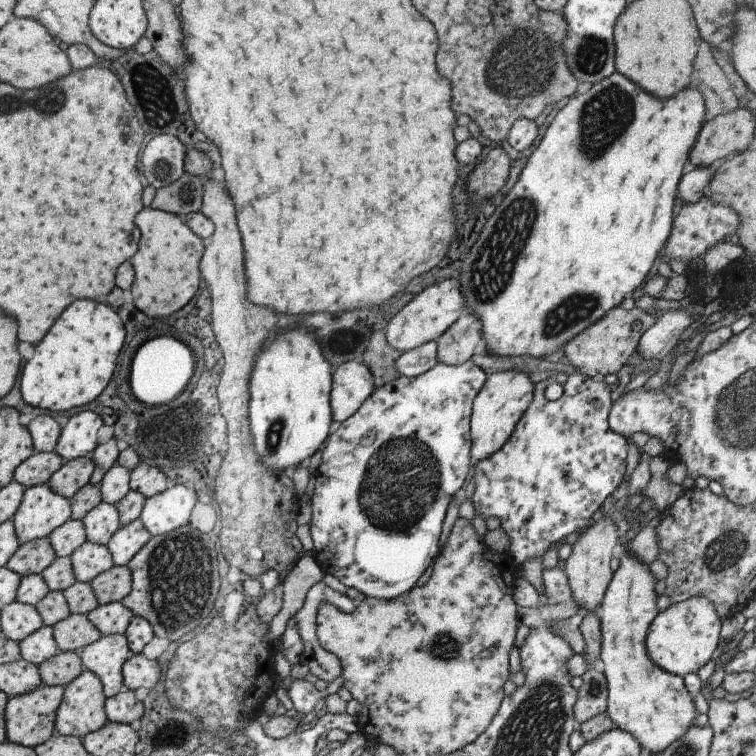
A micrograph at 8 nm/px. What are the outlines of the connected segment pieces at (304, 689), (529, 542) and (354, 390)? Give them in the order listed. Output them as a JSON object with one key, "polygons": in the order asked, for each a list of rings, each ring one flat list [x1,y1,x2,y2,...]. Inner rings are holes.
{"polygons":[[[341,674,327,684,327,687,321,691,316,690,311,683,303,679,293,679,288,689,287,696,292,703,295,712,299,715,306,715,314,710,317,701,323,700,329,694,336,693,342,685]],[[579,370,567,375,557,400,544,397,546,382,534,386,532,400,517,422,511,437,491,458,475,464,473,470,474,489,471,503,475,515,485,520,498,518,499,528,509,539,509,556,515,568,523,566,527,559,541,558,549,545,569,536,572,532,581,534,591,526,591,515,598,510,607,496,624,479,627,440,615,434,607,426,611,405,610,386,603,377,586,376]],[[350,361,337,366,331,375,331,419,346,421,370,397,374,386,371,372,362,363]]]}

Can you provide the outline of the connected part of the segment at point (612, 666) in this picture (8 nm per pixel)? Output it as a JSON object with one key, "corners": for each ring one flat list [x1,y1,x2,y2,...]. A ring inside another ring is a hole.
{"corners":[[625,546,623,557,619,560,619,568,615,570,611,582,606,587,606,593,603,594,603,600,596,612,600,623,601,642,598,667,605,678,608,692,606,714,615,724,615,728,635,738,639,750,642,750,644,755,659,754,667,746,679,740,683,734,687,734,685,730,694,725,698,713,693,704,693,695,687,692,682,678,655,667,655,664,647,658,643,646,645,632,651,625,651,620,658,614,655,609,655,583,656,580,651,576,648,566,631,558]]}

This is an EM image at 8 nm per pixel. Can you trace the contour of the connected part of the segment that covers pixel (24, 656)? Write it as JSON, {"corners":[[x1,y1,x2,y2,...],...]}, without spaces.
{"corners":[[44,625,18,644,21,659,37,666,59,652,52,638,51,627]]}

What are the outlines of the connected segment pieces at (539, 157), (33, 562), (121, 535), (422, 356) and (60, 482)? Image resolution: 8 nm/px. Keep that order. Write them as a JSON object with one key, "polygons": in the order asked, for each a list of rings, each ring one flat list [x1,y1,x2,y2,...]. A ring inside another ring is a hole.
{"polygons":[[[613,72,605,80,593,84,583,94,574,95,567,104,555,114,547,130,543,132,539,145,527,158,517,182,513,188,503,196,503,200,493,214,487,219,483,228,479,231,477,240,469,248,459,267,460,274,456,279,459,292,463,296,465,310,475,314,481,324,481,344,485,352,495,358,511,358,513,356,529,356,529,358,545,358,551,353,561,350,563,344,571,342,577,334,587,330,587,326,593,326,607,314,611,308,617,308,631,295,637,287,643,284,645,276,649,273,655,258,660,255,663,244,669,236,673,220,673,199,677,196,677,184,683,175,683,164,688,158,690,149,694,146,699,130,703,125,705,106,699,90,687,88,679,90,675,98,655,98,647,92,643,92,637,84,629,82,621,74],[599,128,609,138,599,138]],[[48,538,36,539,19,545,15,554,5,562,4,568,15,572,20,578,41,573,55,560,55,552]],[[137,519,115,530,104,546,107,546,111,554,113,565,124,566,149,542,149,538,149,532,141,524,141,520]],[[436,340,425,342,413,350,401,353,395,360,398,377,417,377,438,364,436,358]],[[89,456,64,461,61,468,55,474,51,474,46,486,51,492,69,499,77,490,89,483,93,468]]]}

